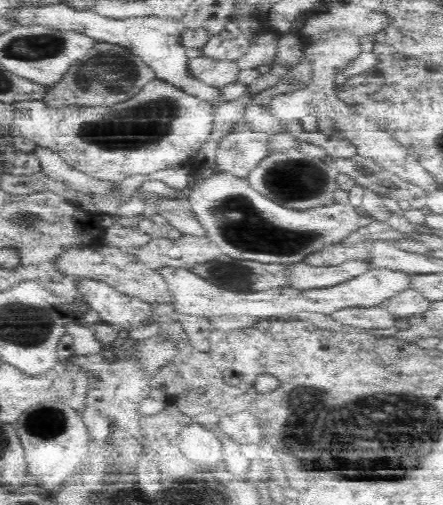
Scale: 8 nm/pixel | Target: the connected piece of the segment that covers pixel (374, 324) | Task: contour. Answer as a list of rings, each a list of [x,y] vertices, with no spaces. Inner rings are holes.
[[[381,305],[346,307],[331,314],[336,320],[348,322],[361,331],[379,330],[381,328],[394,328],[396,318]]]

